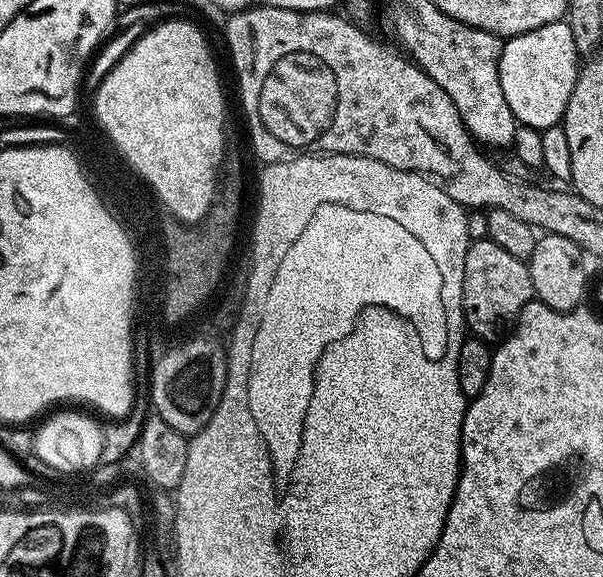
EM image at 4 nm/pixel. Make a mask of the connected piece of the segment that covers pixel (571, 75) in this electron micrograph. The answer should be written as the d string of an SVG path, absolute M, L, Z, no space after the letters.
M566 20L533 28L503 42L499 57L501 92L505 92L505 100L518 125L532 126L542 132L562 123L581 69L579 59L581 53Z

